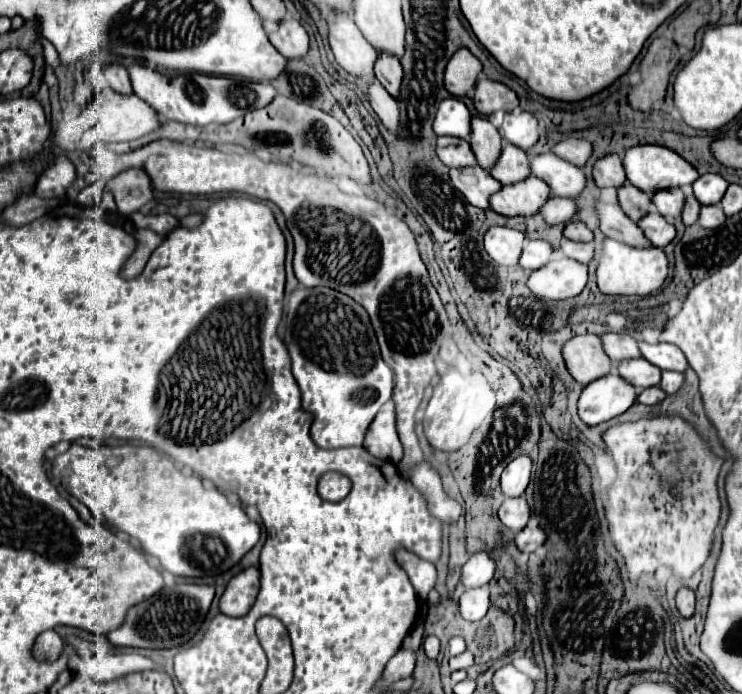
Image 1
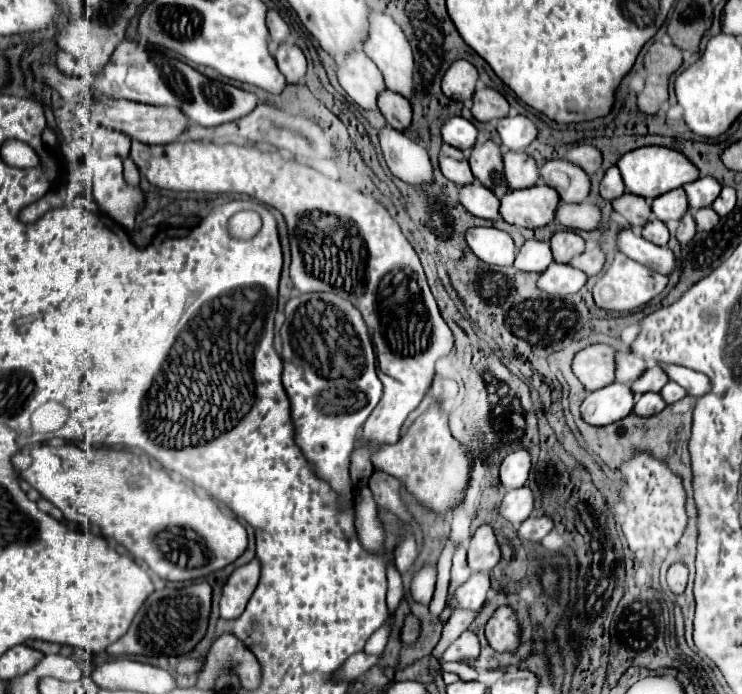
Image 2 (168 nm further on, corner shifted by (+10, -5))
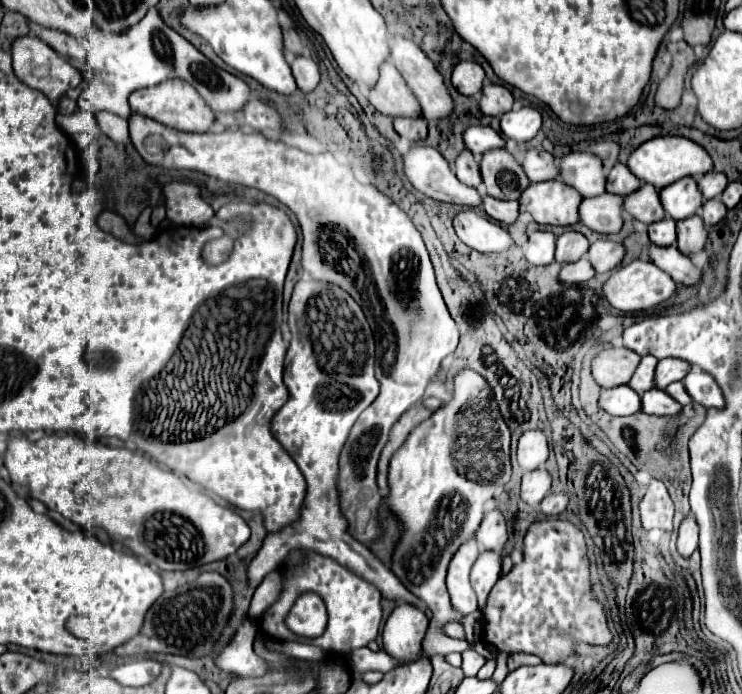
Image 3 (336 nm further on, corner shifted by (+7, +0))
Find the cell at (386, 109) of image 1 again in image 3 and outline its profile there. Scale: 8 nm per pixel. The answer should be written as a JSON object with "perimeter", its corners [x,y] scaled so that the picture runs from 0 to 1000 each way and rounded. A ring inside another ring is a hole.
{"perimeter":[[[559,209],[557,215],[551,215],[543,223],[546,232],[546,252],[549,258],[557,264],[559,272],[565,272],[567,278],[573,278],[581,287],[589,290],[600,290],[600,293],[611,293],[611,295],[629,295],[629,298],[648,298],[648,278],[640,269],[629,269],[624,267],[616,252],[605,244],[602,232],[597,229],[597,223],[584,215],[584,212],[570,212],[570,209]]]}

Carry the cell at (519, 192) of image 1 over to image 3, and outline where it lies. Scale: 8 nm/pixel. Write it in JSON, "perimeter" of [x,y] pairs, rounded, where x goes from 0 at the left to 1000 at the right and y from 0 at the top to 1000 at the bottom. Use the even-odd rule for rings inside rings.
{"perimeter":[[[753,258],[721,264],[705,275],[699,295],[726,324],[775,324],[786,284]]]}

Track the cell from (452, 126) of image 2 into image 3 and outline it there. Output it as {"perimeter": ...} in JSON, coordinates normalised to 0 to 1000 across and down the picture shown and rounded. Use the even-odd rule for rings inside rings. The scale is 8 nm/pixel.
{"perimeter":[[[632,183],[627,186],[624,192],[624,200],[627,200],[627,209],[635,215],[635,220],[656,220],[662,215],[675,215],[681,212],[681,200],[662,183]]]}

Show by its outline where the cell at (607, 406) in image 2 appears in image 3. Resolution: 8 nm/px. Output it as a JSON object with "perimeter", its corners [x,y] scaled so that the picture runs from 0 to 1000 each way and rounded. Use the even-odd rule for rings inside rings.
{"perimeter":[[[845,555],[815,561],[807,581],[823,598],[853,598],[864,592],[864,572]]]}

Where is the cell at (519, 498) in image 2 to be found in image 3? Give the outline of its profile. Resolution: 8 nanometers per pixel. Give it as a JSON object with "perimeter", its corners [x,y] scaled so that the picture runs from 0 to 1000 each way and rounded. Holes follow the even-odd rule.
{"perimeter":[[[737,676],[710,679],[702,696],[702,719],[716,731],[726,731],[740,705],[743,705],[743,684],[737,682]]]}

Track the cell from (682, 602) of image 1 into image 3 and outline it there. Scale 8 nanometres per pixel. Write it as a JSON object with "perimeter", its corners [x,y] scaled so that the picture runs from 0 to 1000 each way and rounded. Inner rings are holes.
{"perimeter":[[[929,739],[915,759],[915,777],[912,777],[912,794],[920,803],[929,803],[939,791],[939,777],[942,777],[942,756],[937,745]]]}

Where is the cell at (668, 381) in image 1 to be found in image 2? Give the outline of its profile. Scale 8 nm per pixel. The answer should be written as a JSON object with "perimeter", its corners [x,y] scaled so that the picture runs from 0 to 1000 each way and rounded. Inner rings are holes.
{"perimeter":[[[900,550],[900,553],[889,562],[889,568],[892,568],[892,573],[895,573],[898,582],[906,582],[906,579],[916,576],[919,571],[925,571],[925,562],[919,562],[911,550]]]}

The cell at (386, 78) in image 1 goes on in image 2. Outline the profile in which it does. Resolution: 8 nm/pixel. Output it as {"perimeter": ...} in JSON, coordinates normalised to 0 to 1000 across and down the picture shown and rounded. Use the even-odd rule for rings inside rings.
{"perimeter":[[[520,127],[509,138],[509,156],[518,164],[520,176],[528,179],[528,184],[534,184],[534,187],[550,184],[550,176],[555,173],[555,159],[550,153],[550,144],[542,141],[539,135]]]}

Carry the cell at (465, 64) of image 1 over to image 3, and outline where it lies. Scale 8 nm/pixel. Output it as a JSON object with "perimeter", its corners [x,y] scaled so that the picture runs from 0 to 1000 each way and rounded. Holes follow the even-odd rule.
{"perimeter":[[[621,88],[611,99],[608,120],[619,134],[640,137],[648,131],[651,114],[654,114],[654,102],[648,94],[643,94],[640,88]]]}

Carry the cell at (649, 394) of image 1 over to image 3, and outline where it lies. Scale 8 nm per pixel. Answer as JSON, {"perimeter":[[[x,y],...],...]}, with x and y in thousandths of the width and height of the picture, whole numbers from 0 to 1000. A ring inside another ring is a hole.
{"perimeter":[[[891,561],[872,563],[864,572],[864,581],[867,581],[867,592],[869,595],[885,598],[885,601],[907,601],[907,598],[918,595],[918,589],[920,589],[904,569],[899,569]]]}

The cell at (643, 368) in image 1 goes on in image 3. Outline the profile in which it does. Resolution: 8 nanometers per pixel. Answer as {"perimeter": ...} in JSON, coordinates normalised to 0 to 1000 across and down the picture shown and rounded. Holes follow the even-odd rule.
{"perimeter":[[[891,517],[883,532],[883,555],[896,561],[907,549],[918,549],[929,537],[931,526],[920,517]]]}

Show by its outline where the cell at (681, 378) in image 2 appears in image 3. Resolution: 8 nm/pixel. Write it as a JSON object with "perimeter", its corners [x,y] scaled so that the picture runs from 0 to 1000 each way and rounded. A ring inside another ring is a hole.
{"perimeter":[[[931,535],[926,537],[926,543],[920,546],[923,558],[926,558],[926,566],[934,572],[937,581],[958,589],[974,589],[977,586],[977,575],[974,575],[974,566],[966,555],[966,549],[950,537],[950,535]]]}

